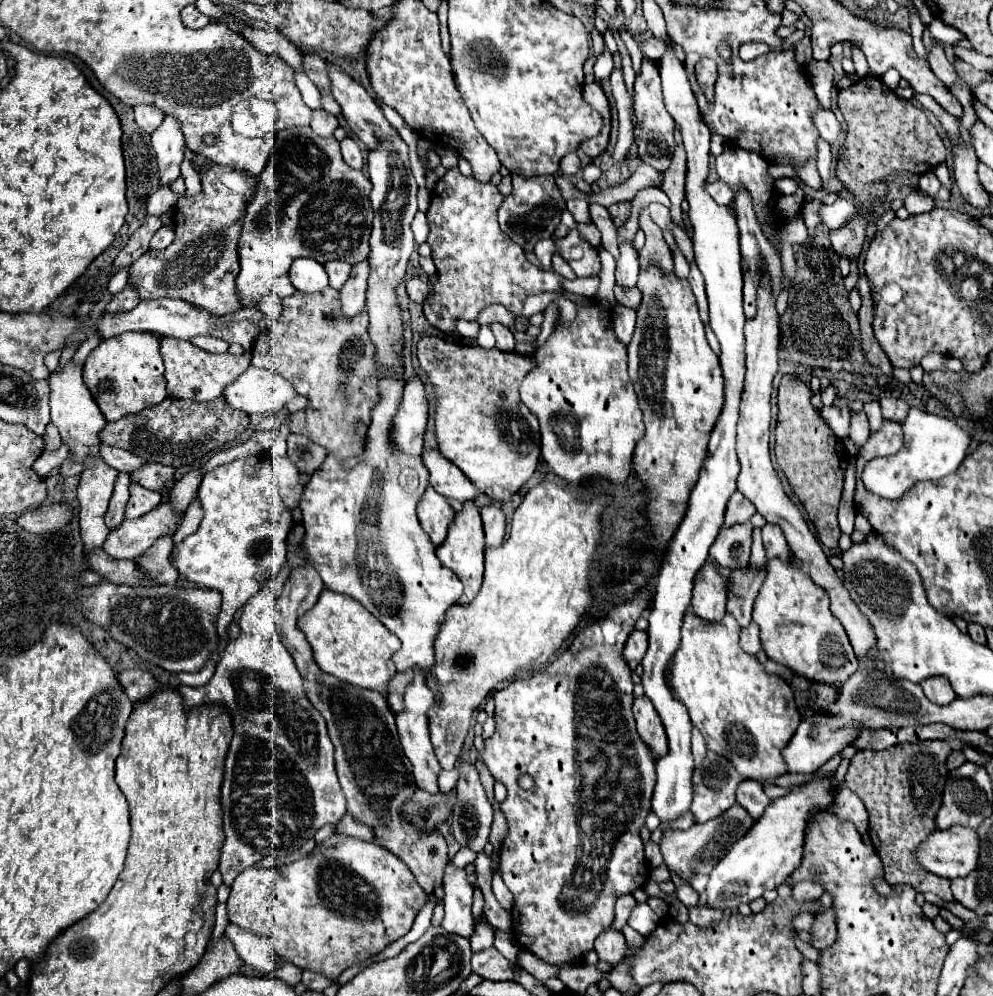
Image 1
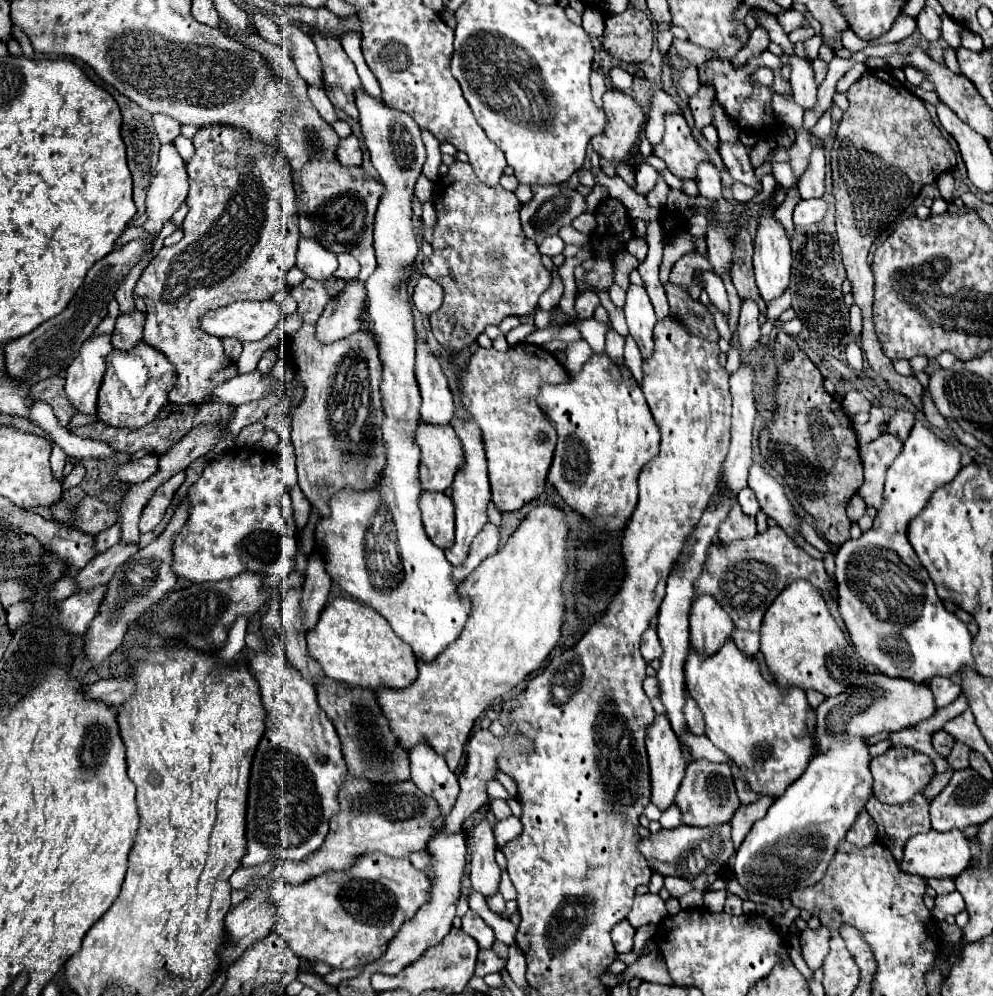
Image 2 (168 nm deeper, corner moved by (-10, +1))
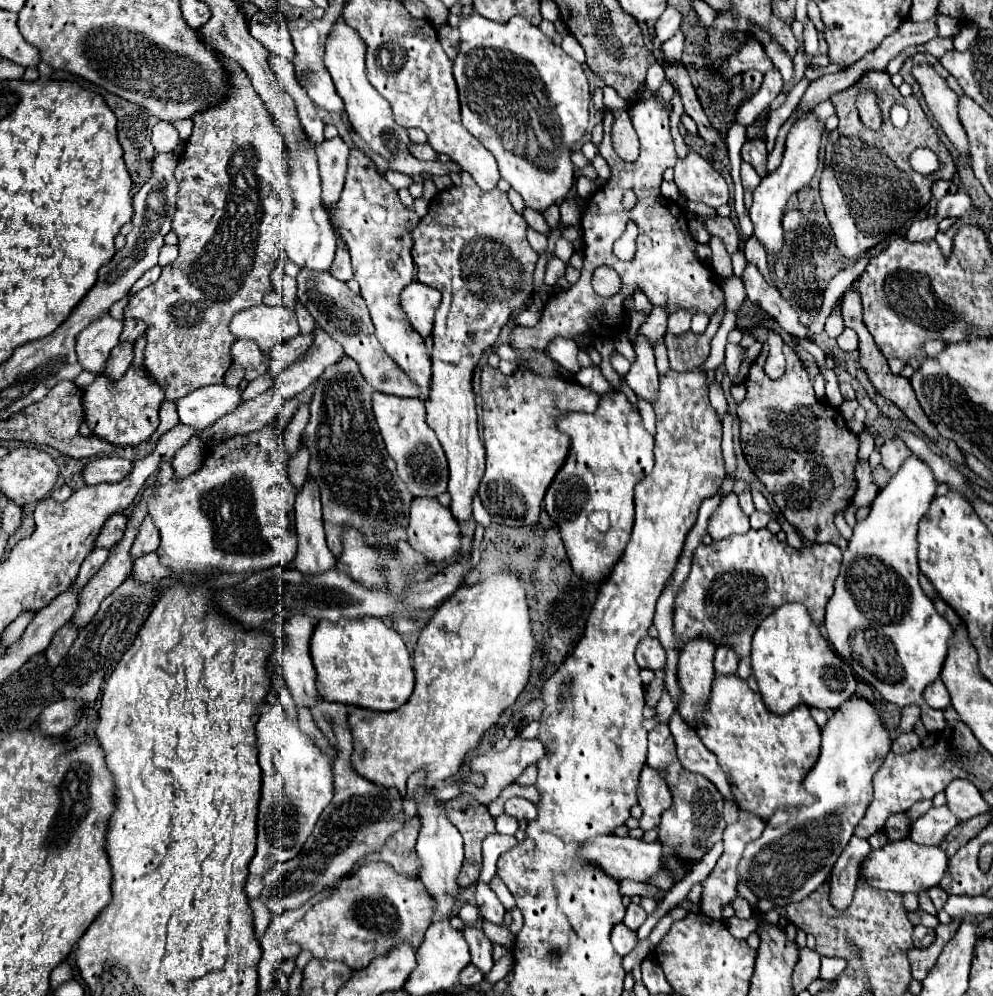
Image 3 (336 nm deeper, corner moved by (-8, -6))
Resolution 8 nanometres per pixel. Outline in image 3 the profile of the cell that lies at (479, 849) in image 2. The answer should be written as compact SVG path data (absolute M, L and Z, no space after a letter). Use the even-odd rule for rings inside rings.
M479 883L475 895L477 895L477 909L479 909L481 917L491 921L491 923L495 923L495 925L499 925L499 927L505 927L505 923L503 923L505 907L497 899L497 895L489 889L489 885Z

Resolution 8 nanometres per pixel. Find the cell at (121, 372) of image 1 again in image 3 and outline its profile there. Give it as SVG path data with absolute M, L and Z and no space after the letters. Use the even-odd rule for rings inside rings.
M129 367L123 379L111 383L107 377L99 375L83 391L83 413L85 423L95 437L109 441L117 447L135 447L147 441L159 427L159 407L165 399L163 387L159 387L147 371L139 367Z

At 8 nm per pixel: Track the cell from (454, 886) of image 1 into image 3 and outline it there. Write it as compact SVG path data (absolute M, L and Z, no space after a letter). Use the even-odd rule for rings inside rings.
M465 927L463 935L469 943L469 953L471 953L471 963L483 971L483 975L487 975L493 967L493 957L491 957L491 941L483 935L483 931L473 929L473 927Z

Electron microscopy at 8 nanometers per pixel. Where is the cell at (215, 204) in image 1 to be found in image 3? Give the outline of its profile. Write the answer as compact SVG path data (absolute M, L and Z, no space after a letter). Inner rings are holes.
M219 55L219 61L223 63L223 67L227 67L227 75L231 75L231 95L227 95L227 99L223 99L223 103L219 107L211 107L211 111L201 111L199 115L193 115L193 135L185 141L183 153L179 157L179 165L175 169L175 179L179 185L177 191L177 209L173 215L173 231L179 237L179 257L163 267L163 273L159 277L157 283L141 289L139 293L135 293L131 297L131 301L125 307L123 317L131 317L131 319L143 319L147 323L147 331L145 331L145 339L147 339L147 347L145 347L145 367L149 371L149 375L163 387L165 391L165 399L167 401L177 401L181 397L185 397L187 393L205 387L205 385L213 385L213 383L223 383L223 375L229 369L229 365L233 363L231 357L231 345L237 341L235 335L229 335L229 321L231 315L235 315L239 309L249 309L251 305L259 305L263 301L263 295L273 289L273 281L271 281L271 271L275 261L279 259L279 255L283 253L283 243L281 243L281 235L283 235L283 225L287 223L291 211L293 211L293 199L289 195L287 189L287 159L283 157L283 137L279 135L279 131L275 131L275 123L271 123L271 115L267 115L267 109L263 107L263 101L259 99L259 95L255 93L255 89L251 87L251 81L247 79L247 73L235 65L233 59L227 59L223 55Z

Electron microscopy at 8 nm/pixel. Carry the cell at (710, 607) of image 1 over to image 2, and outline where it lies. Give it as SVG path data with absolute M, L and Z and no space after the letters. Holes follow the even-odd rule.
M701 594L689 612L691 646L701 654L715 654L733 632L729 614L709 594Z

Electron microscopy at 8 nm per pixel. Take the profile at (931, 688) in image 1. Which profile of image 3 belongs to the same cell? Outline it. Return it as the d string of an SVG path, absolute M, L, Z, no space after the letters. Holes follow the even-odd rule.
M939 679L935 683L931 683L931 685L927 685L923 695L925 695L927 705L933 707L933 709L945 709L951 703L949 701L949 691L945 689L945 685Z

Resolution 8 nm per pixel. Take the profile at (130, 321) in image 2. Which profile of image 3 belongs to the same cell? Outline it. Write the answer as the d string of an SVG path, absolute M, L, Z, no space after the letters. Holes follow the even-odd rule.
M119 343L117 347L113 347L113 351L109 355L103 375L109 377L111 381L121 379L125 375L125 371L129 369L131 359L133 359L133 345L131 343Z

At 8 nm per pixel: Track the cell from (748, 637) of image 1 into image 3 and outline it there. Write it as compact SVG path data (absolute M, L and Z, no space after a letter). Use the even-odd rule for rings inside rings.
M717 647L715 651L715 659L713 659L713 669L715 675L733 675L737 671L737 655L735 651L727 649L727 647Z

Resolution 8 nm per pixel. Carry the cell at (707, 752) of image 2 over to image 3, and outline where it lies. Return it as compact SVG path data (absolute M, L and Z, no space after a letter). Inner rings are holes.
M677 711L669 719L669 729L671 729L673 737L675 737L677 757L679 757L681 765L685 769L689 769L689 771L701 773L703 777L707 777L721 791L721 795L733 799L731 785L727 781L725 773L721 771L715 755L701 743L697 733L681 719L681 715Z

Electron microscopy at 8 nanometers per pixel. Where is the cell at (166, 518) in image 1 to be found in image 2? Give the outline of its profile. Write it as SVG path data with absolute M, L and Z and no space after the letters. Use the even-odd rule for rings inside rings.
M115 544L113 548L109 548L107 552L95 556L81 572L77 572L75 580L77 584L81 586L81 590L89 590L89 588L95 588L99 584L107 584L117 566L127 562L141 546L139 544Z

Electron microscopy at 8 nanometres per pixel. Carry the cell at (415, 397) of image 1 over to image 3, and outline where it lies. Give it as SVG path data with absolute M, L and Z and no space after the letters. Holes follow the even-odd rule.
M351 149L345 187L331 215L331 225L351 253L353 275L361 285L361 297L369 307L379 343L387 355L393 357L411 379L415 379L423 391L421 399L425 399L431 381L431 359L423 339L411 329L411 323L405 319L405 313L399 307L399 293L413 281L415 271L409 229L413 229L419 221L421 217L411 207L401 203L397 189L387 183L387 179L377 171L375 163L361 151Z

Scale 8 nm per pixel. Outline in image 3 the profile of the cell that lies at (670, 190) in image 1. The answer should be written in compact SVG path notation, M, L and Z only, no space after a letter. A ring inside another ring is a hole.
M653 307L653 311L651 311L651 315L647 317L645 325L639 327L639 329L645 329L645 333L649 335L647 339L651 341L651 347L655 347L655 343L665 337L667 317L669 317L669 313L667 313L663 307Z

